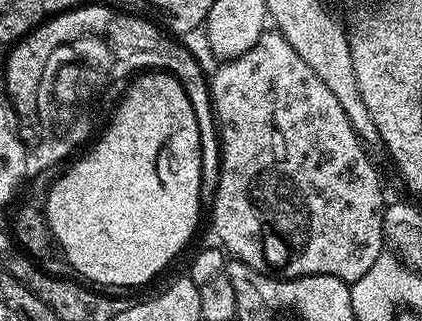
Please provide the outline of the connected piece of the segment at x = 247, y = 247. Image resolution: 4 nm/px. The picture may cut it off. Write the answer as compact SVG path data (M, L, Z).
M278 30L264 31L257 42L254 43L249 50L234 57L231 60L224 60L218 65L220 68L210 73L209 87L211 89L211 104L215 107L215 123L219 126L219 139L221 141L221 159L219 162L219 185L217 186L217 194L215 195L214 204L210 205L211 224L215 227L215 236L220 245L225 249L228 257L245 262L245 266L253 266L253 270L258 272L266 272L272 276L282 276L283 279L297 278L298 276L316 276L317 274L329 274L333 278L341 278L349 285L357 282L357 278L361 278L361 274L367 273L369 266L373 266L373 262L377 262L379 256L384 255L385 241L383 238L383 209L385 207L385 199L383 200L383 184L379 181L379 172L371 165L371 160L367 157L368 149L365 147L359 135L353 130L353 126L349 122L349 118L345 118L345 110L341 110L341 102L337 102L333 90L329 90L329 86L325 86L325 82L321 82L321 78L317 78L317 74L313 74L313 70L309 70L309 65L305 63L305 58L301 58L301 54L297 54L297 50L293 50L293 46L289 46L289 42L281 35Z

